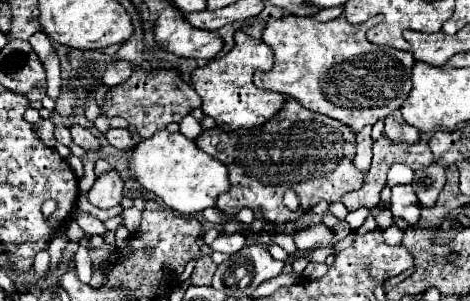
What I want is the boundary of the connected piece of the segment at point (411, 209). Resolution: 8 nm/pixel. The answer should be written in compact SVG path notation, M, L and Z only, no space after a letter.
M395 185L391 191L393 191L393 197L391 197L389 211L393 213L393 217L401 217L409 225L415 225L419 221L419 207L421 205L415 197L413 187L411 185Z

